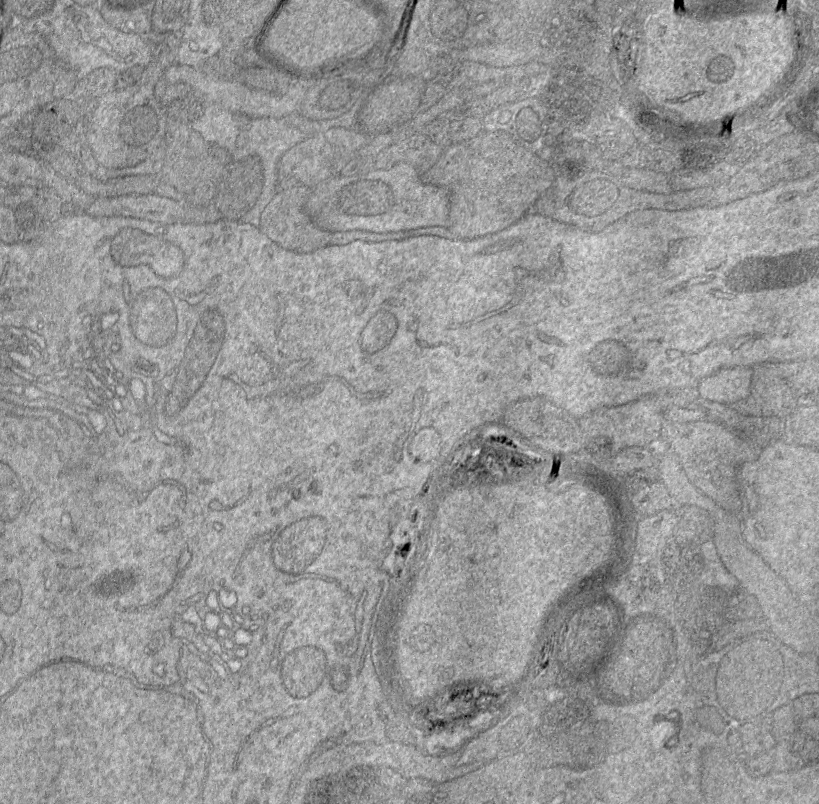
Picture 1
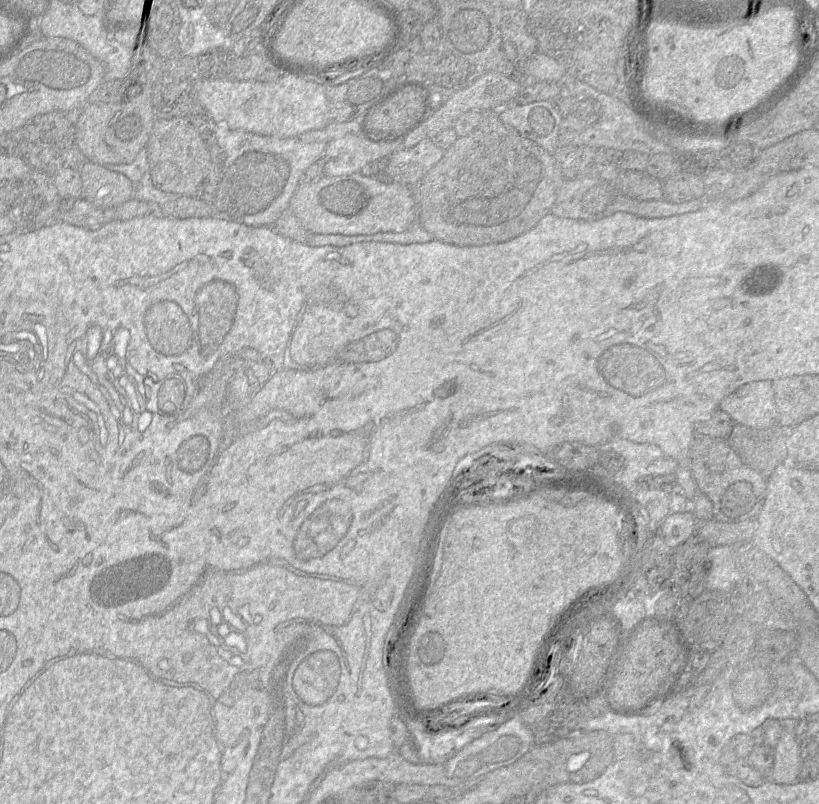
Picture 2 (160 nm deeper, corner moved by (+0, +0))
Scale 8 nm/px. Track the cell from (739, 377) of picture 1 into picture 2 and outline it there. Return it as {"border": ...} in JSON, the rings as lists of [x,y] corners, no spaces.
{"border":[[[754,381],[739,387],[725,397],[718,409],[726,412],[734,423],[766,429],[776,425],[776,404],[772,382]]]}

